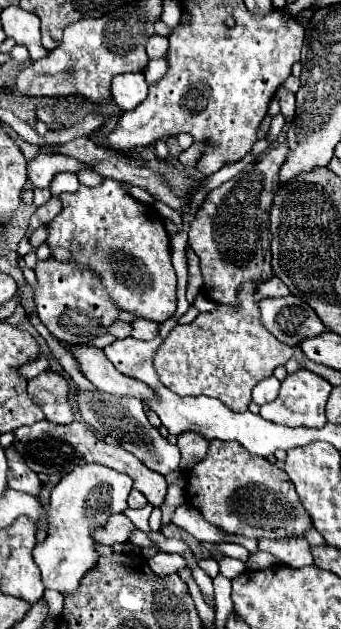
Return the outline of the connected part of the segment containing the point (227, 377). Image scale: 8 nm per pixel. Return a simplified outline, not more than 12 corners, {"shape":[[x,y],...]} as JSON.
{"shape":[[258,283],[236,307],[176,325],[160,381],[248,411],[258,381],[294,347],[260,323]]}

